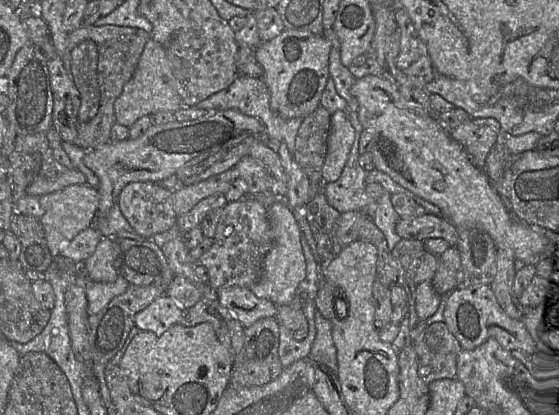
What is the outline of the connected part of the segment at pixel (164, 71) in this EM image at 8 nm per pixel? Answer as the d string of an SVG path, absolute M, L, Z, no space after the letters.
M149 38L133 77L125 84L121 95L114 103L116 122L130 128L143 116L150 116L159 111L174 113L181 107L183 107L182 99L177 92L165 46Z

